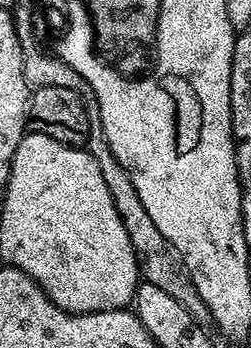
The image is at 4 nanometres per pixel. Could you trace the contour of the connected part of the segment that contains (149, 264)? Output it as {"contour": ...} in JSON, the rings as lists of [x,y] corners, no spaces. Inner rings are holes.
{"contour":[[[18,17],[17,31],[19,45],[23,47],[23,73],[28,85],[35,88],[61,86],[73,90],[73,94],[77,94],[77,98],[81,98],[81,106],[85,106],[85,114],[89,118],[89,138],[85,145],[86,151],[90,152],[91,157],[97,162],[97,166],[101,166],[101,174],[105,177],[105,186],[109,186],[113,206],[117,206],[117,214],[121,214],[121,222],[125,222],[125,234],[129,234],[129,242],[133,242],[133,250],[144,281],[153,286],[158,286],[165,290],[167,294],[172,295],[193,314],[195,320],[199,323],[208,323],[211,320],[208,307],[205,306],[205,302],[201,301],[201,296],[197,294],[192,280],[184,270],[179,251],[167,241],[165,234],[161,234],[161,230],[157,230],[153,218],[149,218],[145,206],[141,203],[140,196],[137,195],[137,190],[133,186],[133,178],[129,178],[125,166],[121,166],[121,162],[117,162],[113,150],[109,150],[109,142],[105,138],[101,126],[101,110],[97,102],[97,94],[93,94],[89,82],[85,82],[85,78],[81,78],[81,74],[77,74],[77,70],[73,70],[66,62],[60,60],[58,55],[51,53],[50,56],[39,45],[38,38],[31,33],[29,17]]]}

